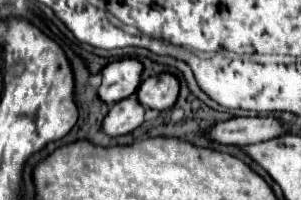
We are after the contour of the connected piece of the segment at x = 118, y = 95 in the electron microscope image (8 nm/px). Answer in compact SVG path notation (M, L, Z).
M119 59L109 63L103 69L103 83L99 87L99 97L105 103L117 103L129 97L141 85L141 73L143 65L137 59Z

